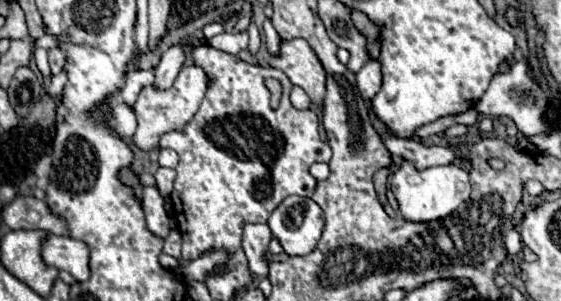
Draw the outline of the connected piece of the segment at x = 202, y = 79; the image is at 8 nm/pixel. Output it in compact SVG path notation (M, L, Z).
M195 64L183 66L179 70L173 86L167 90L159 90L155 84L145 86L139 92L137 102L133 104L133 112L137 116L137 132L133 136L133 144L143 152L151 152L157 148L161 134L173 132L173 130L183 130L185 124L195 116L195 112L205 96L205 90L207 90L207 76L205 76L203 68L199 68Z

